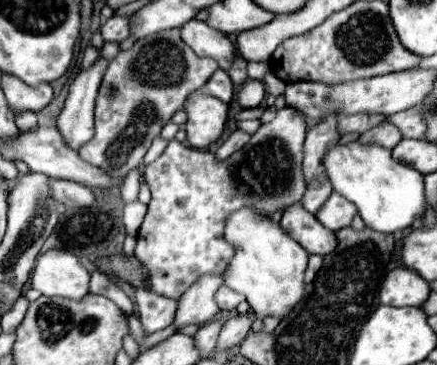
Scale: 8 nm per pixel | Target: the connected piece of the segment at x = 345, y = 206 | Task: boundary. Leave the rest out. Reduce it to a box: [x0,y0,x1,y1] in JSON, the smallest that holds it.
[317,192,359,232]

